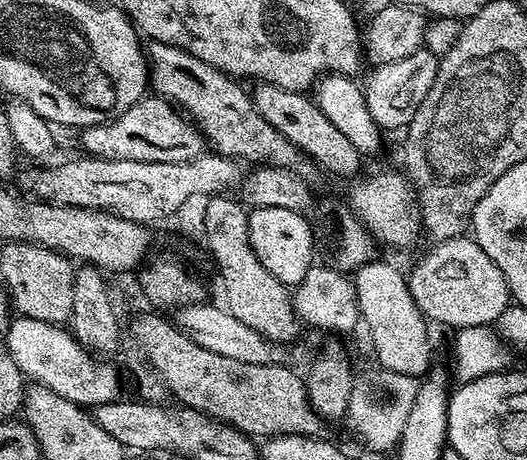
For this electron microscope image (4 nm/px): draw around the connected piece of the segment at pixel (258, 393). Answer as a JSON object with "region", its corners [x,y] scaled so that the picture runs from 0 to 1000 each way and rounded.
{"region":[[[287,680],[264,683],[250,696],[249,735],[279,776],[277,793],[307,826],[334,876],[429,917],[484,957],[520,952],[526,943],[605,948],[615,941],[615,911],[583,867],[583,833],[552,807],[550,793],[465,791],[397,765],[397,757],[381,757],[381,748],[342,722],[323,689]]]}

